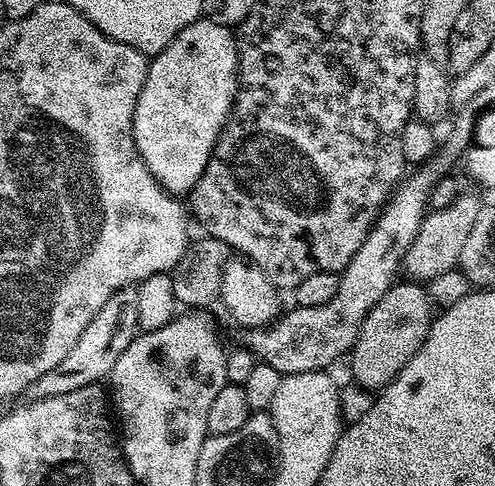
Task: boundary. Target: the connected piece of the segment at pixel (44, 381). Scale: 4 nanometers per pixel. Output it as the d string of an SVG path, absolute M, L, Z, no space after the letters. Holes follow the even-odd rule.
M135 286L124 287L116 291L94 317L90 317L90 325L82 329L82 337L74 341L74 349L66 353L66 358L60 364L54 365L50 373L42 373L38 381L34 381L28 387L26 392L29 400L45 399L54 397L58 393L74 393L74 389L82 389L99 384L111 376L114 365L118 357L134 341L140 331L138 325L138 293ZM104 379L104 380L100 380Z

